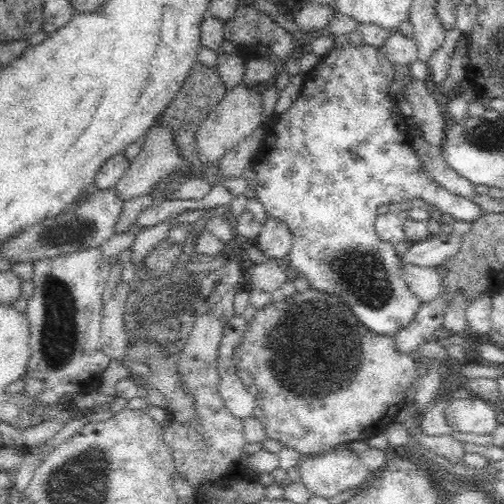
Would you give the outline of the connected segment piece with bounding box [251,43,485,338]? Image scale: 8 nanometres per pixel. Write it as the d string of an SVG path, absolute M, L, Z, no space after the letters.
M364 43L360 48L352 48L350 44L341 50L332 48L330 54L318 62L318 64L305 75L305 83L302 87L299 97L292 103L286 111L276 114L276 121L267 127L262 150L255 156L252 162L252 168L256 170L256 178L252 185L255 188L257 199L263 204L265 212L269 217L278 218L284 221L292 235L294 235L294 244L290 252L290 265L300 273L300 277L306 278L310 283L310 288L322 293L332 293L342 298L342 301L354 312L354 317L365 328L371 330L377 335L394 336L400 330L406 328L418 314L421 303L410 293L405 282L405 273L403 264L397 255L395 246L379 240L376 232L375 220L377 219L379 206L382 204L401 204L410 201L413 198L422 198L427 203L436 206L443 214L450 214L456 221L476 222L485 211L482 210L474 201L450 194L445 188L442 188L433 179L430 179L429 173L421 168L420 160L412 148L413 139L409 134L406 126L406 120L398 110L398 105L392 99L394 96L388 93L388 84L392 82L394 75L394 66L386 60L385 53L382 49L368 46Z

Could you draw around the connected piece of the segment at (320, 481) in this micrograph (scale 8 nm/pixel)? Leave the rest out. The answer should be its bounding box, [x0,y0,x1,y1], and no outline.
[298,449,369,499]

